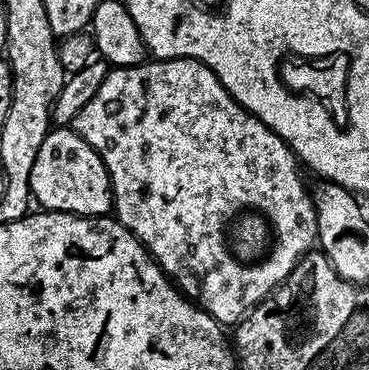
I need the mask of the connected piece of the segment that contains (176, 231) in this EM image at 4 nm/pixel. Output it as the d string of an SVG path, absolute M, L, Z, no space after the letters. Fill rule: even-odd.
M156 59L155 61L139 63L137 67L112 67L111 70L109 70L107 77L102 81L102 85L98 85L98 93L94 93L94 97L90 97L90 101L86 101L86 105L75 112L74 119L76 119L76 123L74 122L75 131L77 131L94 150L96 150L98 157L102 157L102 161L106 165L108 176L112 182L112 206L114 208L115 218L119 219L121 225L123 225L136 240L144 245L144 248L147 249L149 255L155 259L157 265L164 270L165 275L172 280L173 284L175 284L187 298L191 299L196 306L206 312L207 315L213 315L213 317L216 318L217 323L221 325L235 325L239 323L252 308L257 307L262 300L268 298L275 287L280 286L280 284L284 282L285 277L295 269L296 262L299 261L304 254L313 250L314 244L317 242L316 204L310 191L307 191L307 189L304 188L304 179L300 176L302 167L296 158L296 152L284 142L282 137L278 137L274 134L257 115L253 115L251 111L247 111L240 103L236 103L227 87L222 85L222 81L219 77L217 77L202 61L198 61L197 59Z

